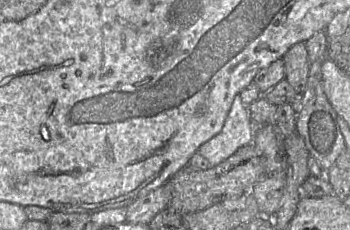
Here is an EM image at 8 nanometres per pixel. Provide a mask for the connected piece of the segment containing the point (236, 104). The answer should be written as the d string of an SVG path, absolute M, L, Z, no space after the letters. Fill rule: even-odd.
M239 92L234 97L221 131L203 143L197 152L213 167L226 160L239 148L252 144L254 135L255 128L248 106L242 102Z

